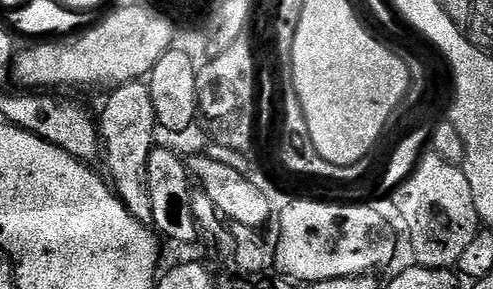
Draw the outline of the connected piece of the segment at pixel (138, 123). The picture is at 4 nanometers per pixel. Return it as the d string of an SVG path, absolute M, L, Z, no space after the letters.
M142 81L117 86L99 120L100 139L104 157L108 159L108 169L112 175L112 185L126 210L137 221L148 225L153 222L151 187L148 183L148 167L151 151L155 146L154 133L158 131L154 100L149 86Z

